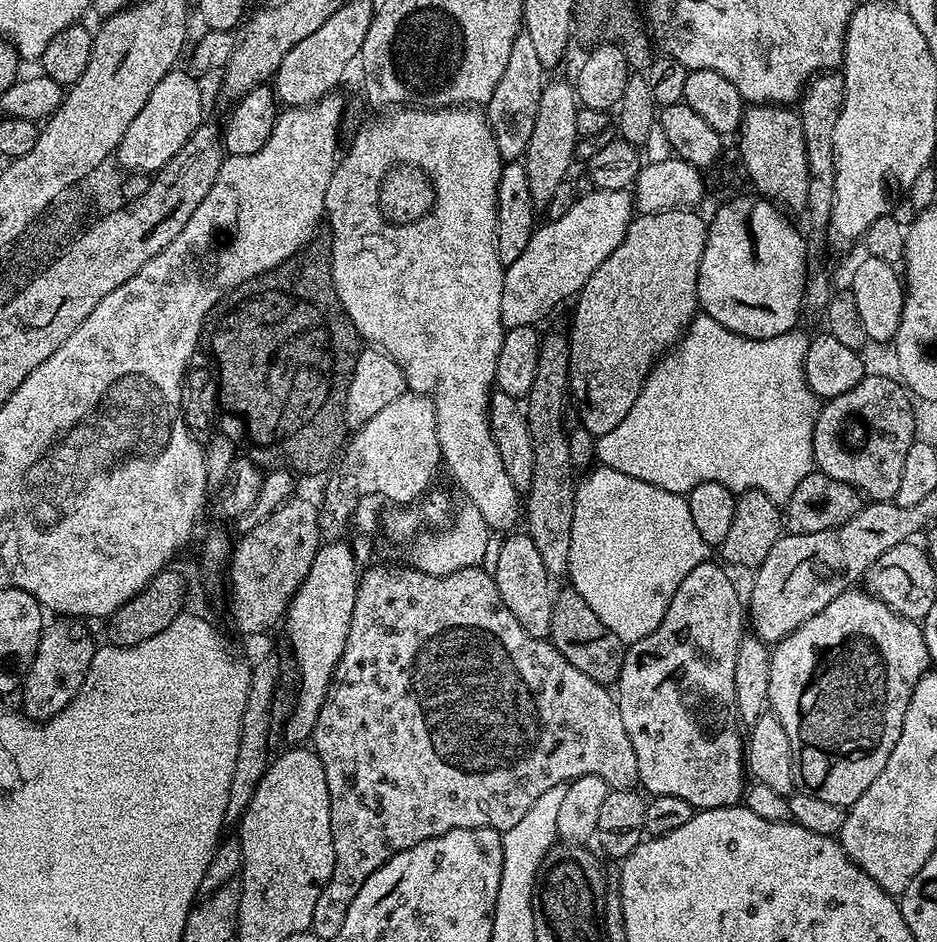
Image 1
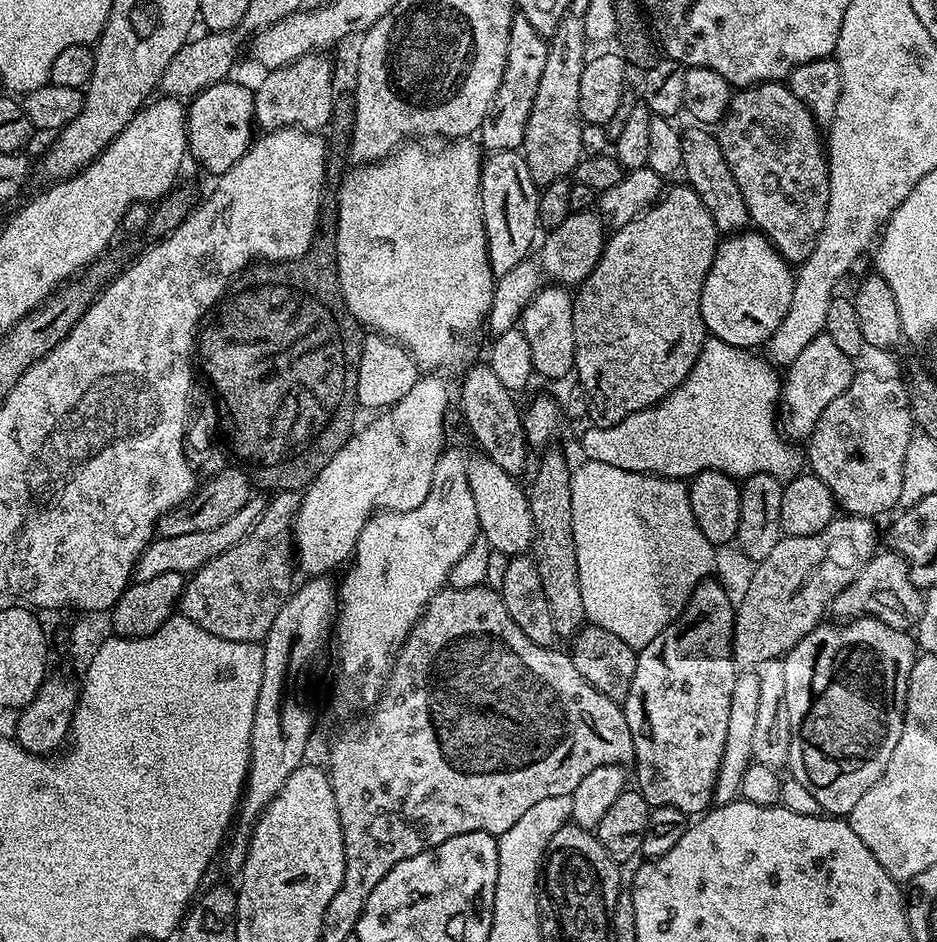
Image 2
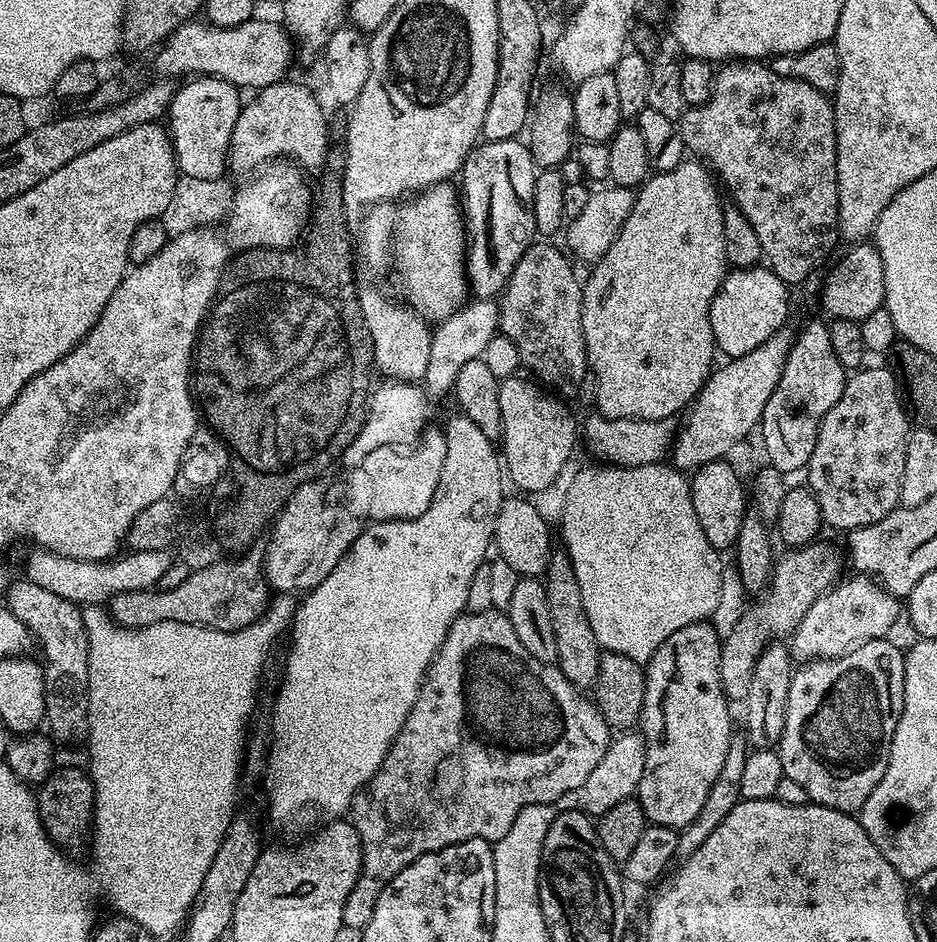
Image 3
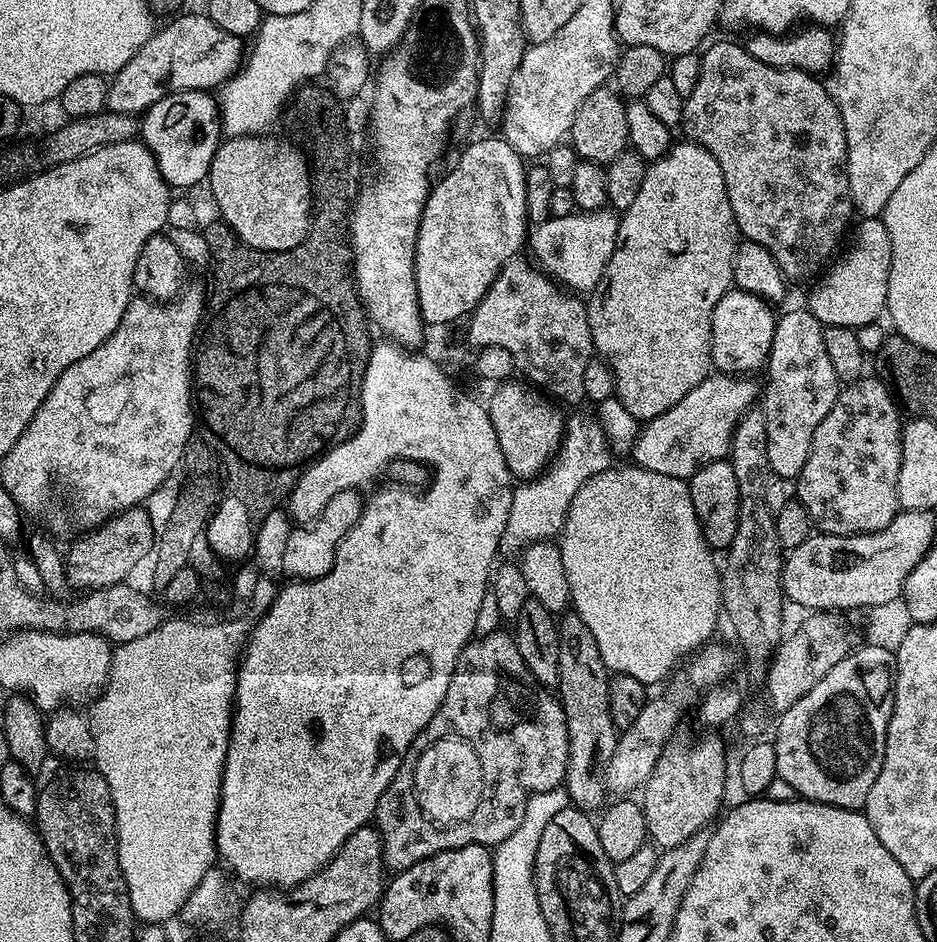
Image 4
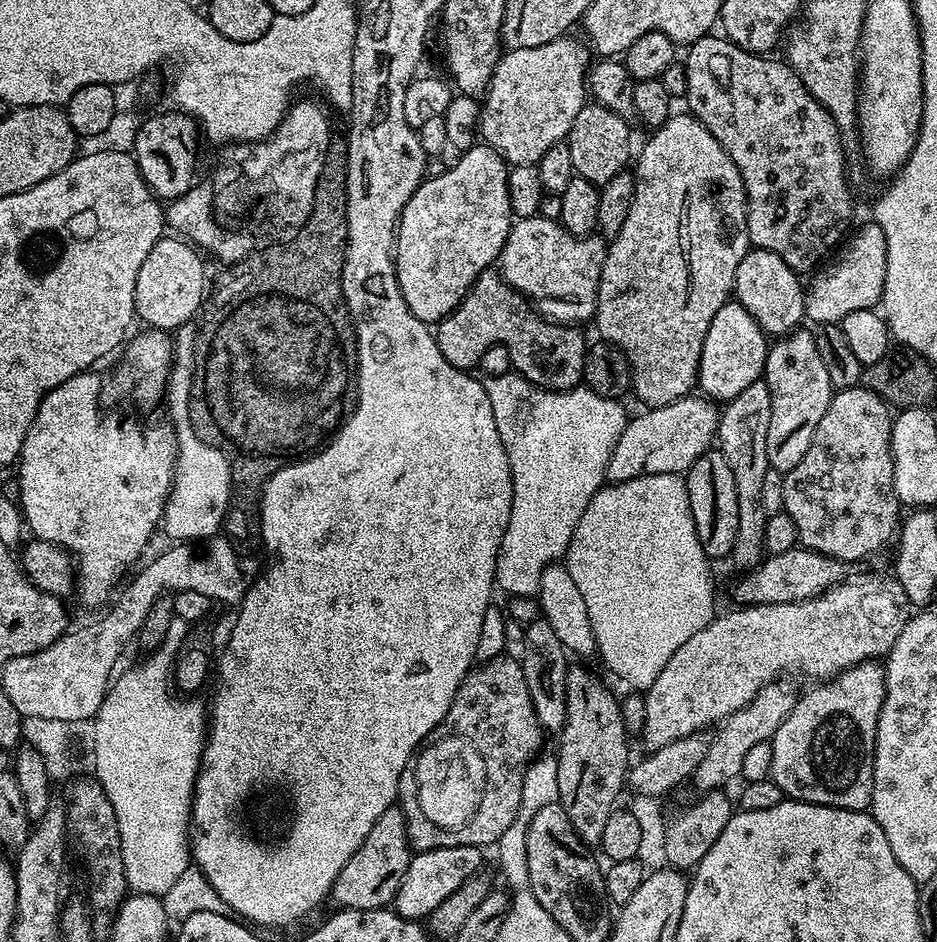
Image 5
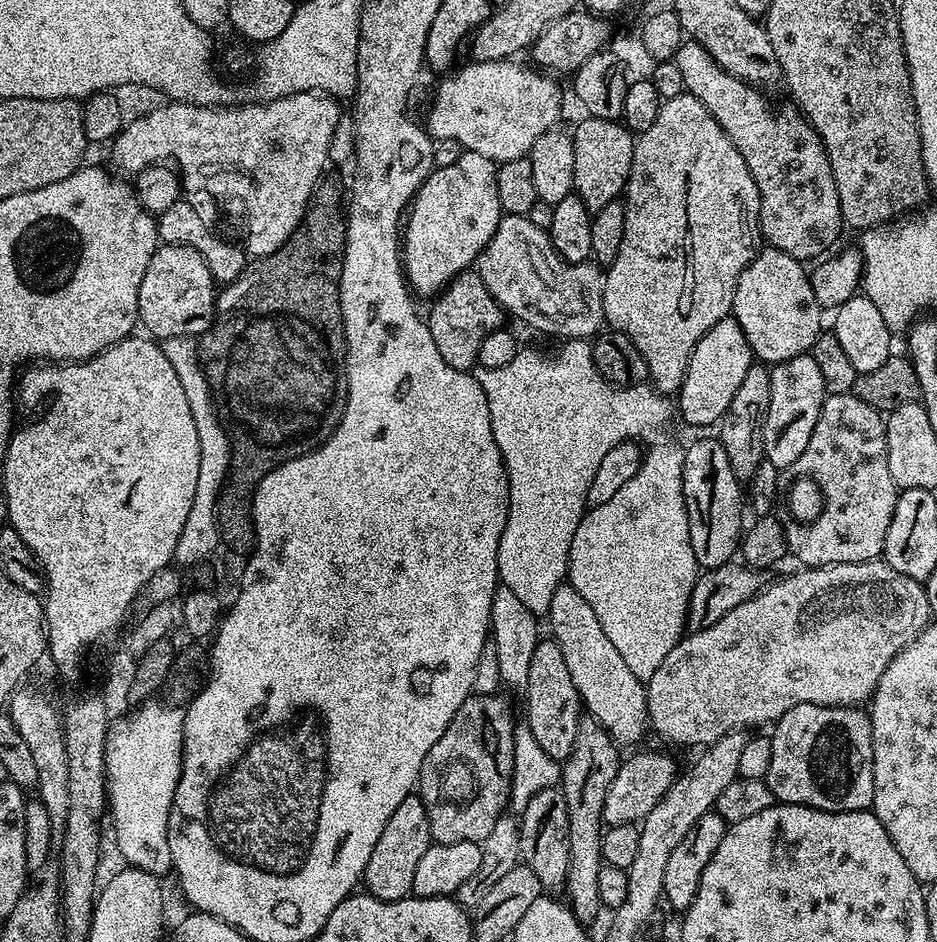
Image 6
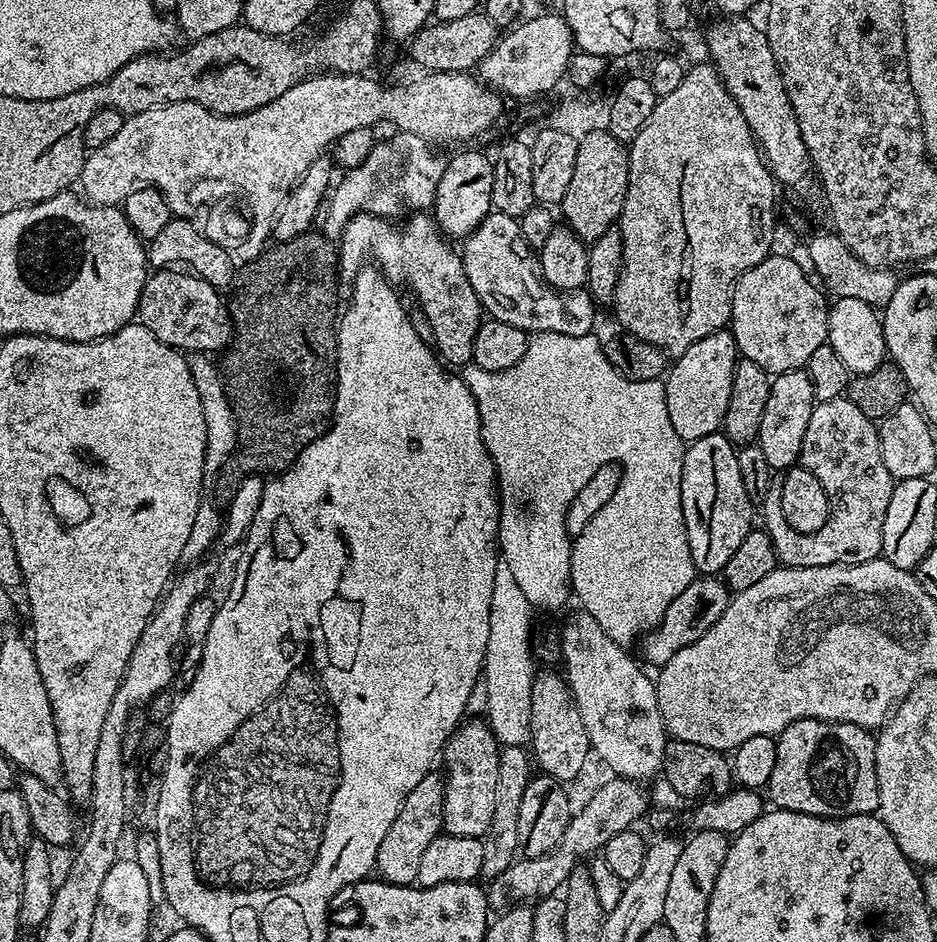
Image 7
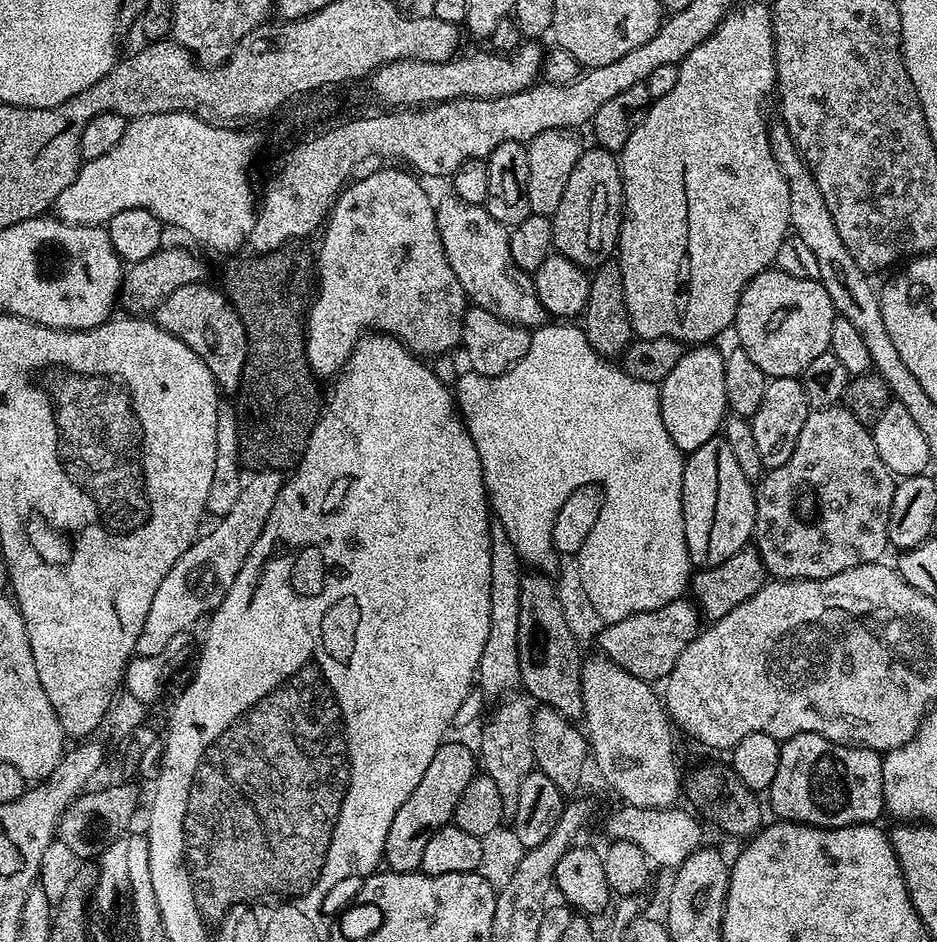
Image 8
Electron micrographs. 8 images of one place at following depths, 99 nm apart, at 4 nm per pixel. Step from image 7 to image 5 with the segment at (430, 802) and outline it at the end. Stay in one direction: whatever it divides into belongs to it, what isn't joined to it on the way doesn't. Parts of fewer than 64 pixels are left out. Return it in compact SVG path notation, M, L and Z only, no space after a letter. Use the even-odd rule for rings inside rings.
M399 806L386 809L382 818L374 822L374 830L366 834L366 842L362 842L362 846L354 850L350 862L342 866L342 874L338 874L330 893L331 903L354 910L389 907L395 901L402 878L406 878L413 855L414 849L408 843L408 823L404 811Z

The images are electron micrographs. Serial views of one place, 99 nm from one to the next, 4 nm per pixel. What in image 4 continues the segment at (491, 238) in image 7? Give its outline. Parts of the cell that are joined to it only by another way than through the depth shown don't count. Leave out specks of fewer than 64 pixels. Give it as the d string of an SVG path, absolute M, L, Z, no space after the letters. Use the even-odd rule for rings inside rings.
M576 210L571 216L551 217L535 225L526 237L526 244L529 249L532 247L531 259L557 284L576 294L588 294L598 286L606 262L614 254L619 225L615 211Z

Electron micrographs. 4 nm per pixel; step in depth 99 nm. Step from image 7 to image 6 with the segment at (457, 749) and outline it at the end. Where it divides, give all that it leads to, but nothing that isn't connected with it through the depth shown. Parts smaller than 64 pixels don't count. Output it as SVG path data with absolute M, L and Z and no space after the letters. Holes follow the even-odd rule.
M500 694L469 696L458 710L456 720L461 724L460 736L469 748L468 756L479 771L480 784L483 792L480 799L471 804L467 810L452 815L449 808L439 809L437 813L428 816L430 834L438 844L462 842L463 840L482 841L490 830L494 830L494 822L505 815L512 794L512 771L514 770L514 730L516 724L512 720L512 708L503 700Z

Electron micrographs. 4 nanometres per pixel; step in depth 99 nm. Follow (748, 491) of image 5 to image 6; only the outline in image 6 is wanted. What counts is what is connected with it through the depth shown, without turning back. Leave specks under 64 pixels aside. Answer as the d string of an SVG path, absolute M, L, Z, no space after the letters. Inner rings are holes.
M754 362L738 385L738 391L734 393L734 399L726 414L718 421L718 438L726 450L726 458L730 458L730 466L736 477L741 482L752 479L754 470L765 463L764 458L764 419L766 410L770 406L770 371L763 363Z

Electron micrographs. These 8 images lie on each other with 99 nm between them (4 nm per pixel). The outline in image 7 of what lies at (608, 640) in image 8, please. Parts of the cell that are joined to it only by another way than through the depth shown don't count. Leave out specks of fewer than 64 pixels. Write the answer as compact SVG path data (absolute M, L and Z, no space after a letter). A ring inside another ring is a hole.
M704 574L692 580L690 586L686 586L686 590L682 590L682 594L678 594L678 598L670 602L670 606L666 606L666 614L662 614L662 622L658 622L658 626L643 637L645 658L650 663L656 664L655 666L670 662L670 658L674 658L674 654L678 654L682 646L690 646L690 642L698 642L698 638L702 638L702 634L706 634L706 630L710 630L710 626L714 626L714 622L722 618L729 599L730 589L723 579L712 574Z

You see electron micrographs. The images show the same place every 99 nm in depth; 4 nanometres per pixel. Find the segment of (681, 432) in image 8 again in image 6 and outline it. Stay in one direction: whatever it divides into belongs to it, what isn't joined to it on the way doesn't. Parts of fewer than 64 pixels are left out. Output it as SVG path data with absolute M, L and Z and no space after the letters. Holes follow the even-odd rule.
M735 318L714 322L714 326L702 334L698 346L694 346L694 354L690 354L690 366L686 366L686 378L678 393L679 415L681 412L685 422L696 428L715 425L726 414L734 393L738 391L738 385L742 383L742 378L746 378L753 363L750 342L746 342L746 334Z

